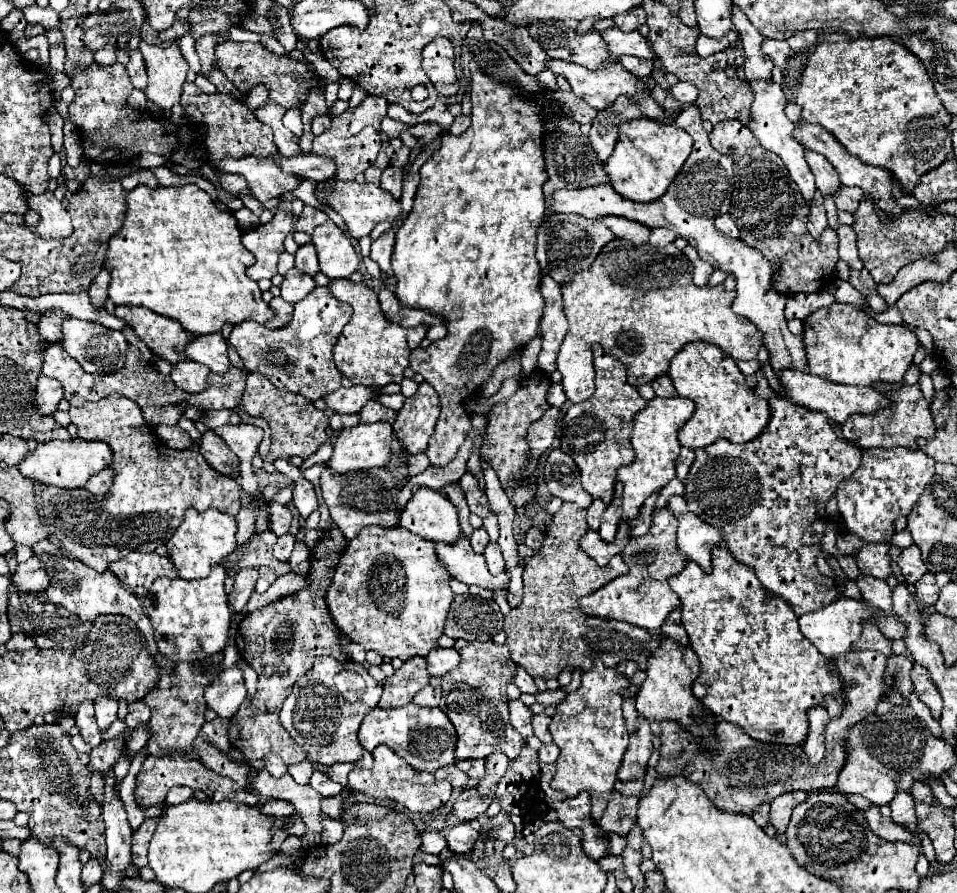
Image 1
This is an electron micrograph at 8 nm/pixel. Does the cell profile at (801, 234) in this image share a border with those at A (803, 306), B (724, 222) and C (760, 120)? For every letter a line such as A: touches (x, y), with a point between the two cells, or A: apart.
A: touches (807, 292)
B: touches (735, 223)
C: touches (782, 162)

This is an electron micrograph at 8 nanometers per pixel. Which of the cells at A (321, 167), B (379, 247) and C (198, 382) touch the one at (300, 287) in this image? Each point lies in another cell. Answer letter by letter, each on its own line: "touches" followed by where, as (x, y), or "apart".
A: apart
B: apart
C: apart

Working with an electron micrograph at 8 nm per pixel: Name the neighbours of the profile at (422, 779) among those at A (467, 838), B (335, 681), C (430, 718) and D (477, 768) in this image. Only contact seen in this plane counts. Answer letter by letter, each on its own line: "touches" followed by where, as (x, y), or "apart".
A: apart
B: touches (364, 767)
C: touches (402, 758)
D: apart

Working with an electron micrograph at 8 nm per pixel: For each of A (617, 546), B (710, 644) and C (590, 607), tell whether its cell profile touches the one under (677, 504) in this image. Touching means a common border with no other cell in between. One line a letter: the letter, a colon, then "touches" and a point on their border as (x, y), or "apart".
A: apart
B: touches (710, 560)
C: touches (676, 533)

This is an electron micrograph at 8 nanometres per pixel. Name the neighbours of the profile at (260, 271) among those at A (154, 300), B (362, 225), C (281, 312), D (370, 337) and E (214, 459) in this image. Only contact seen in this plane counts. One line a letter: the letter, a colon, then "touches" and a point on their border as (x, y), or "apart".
A: touches (253, 257)
B: apart
C: apart
D: apart
E: apart

